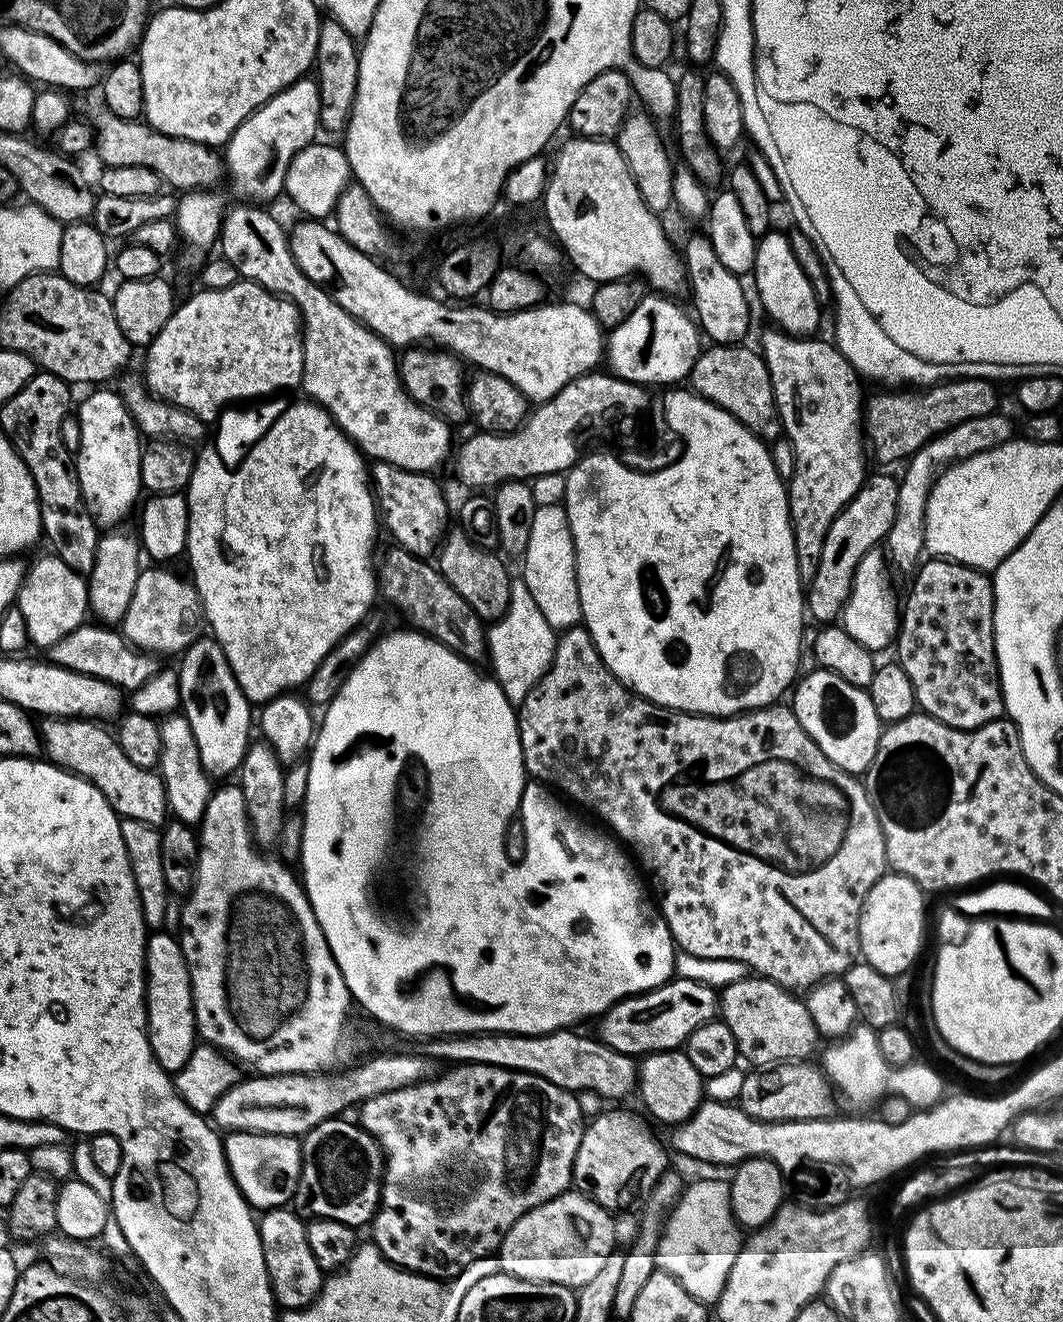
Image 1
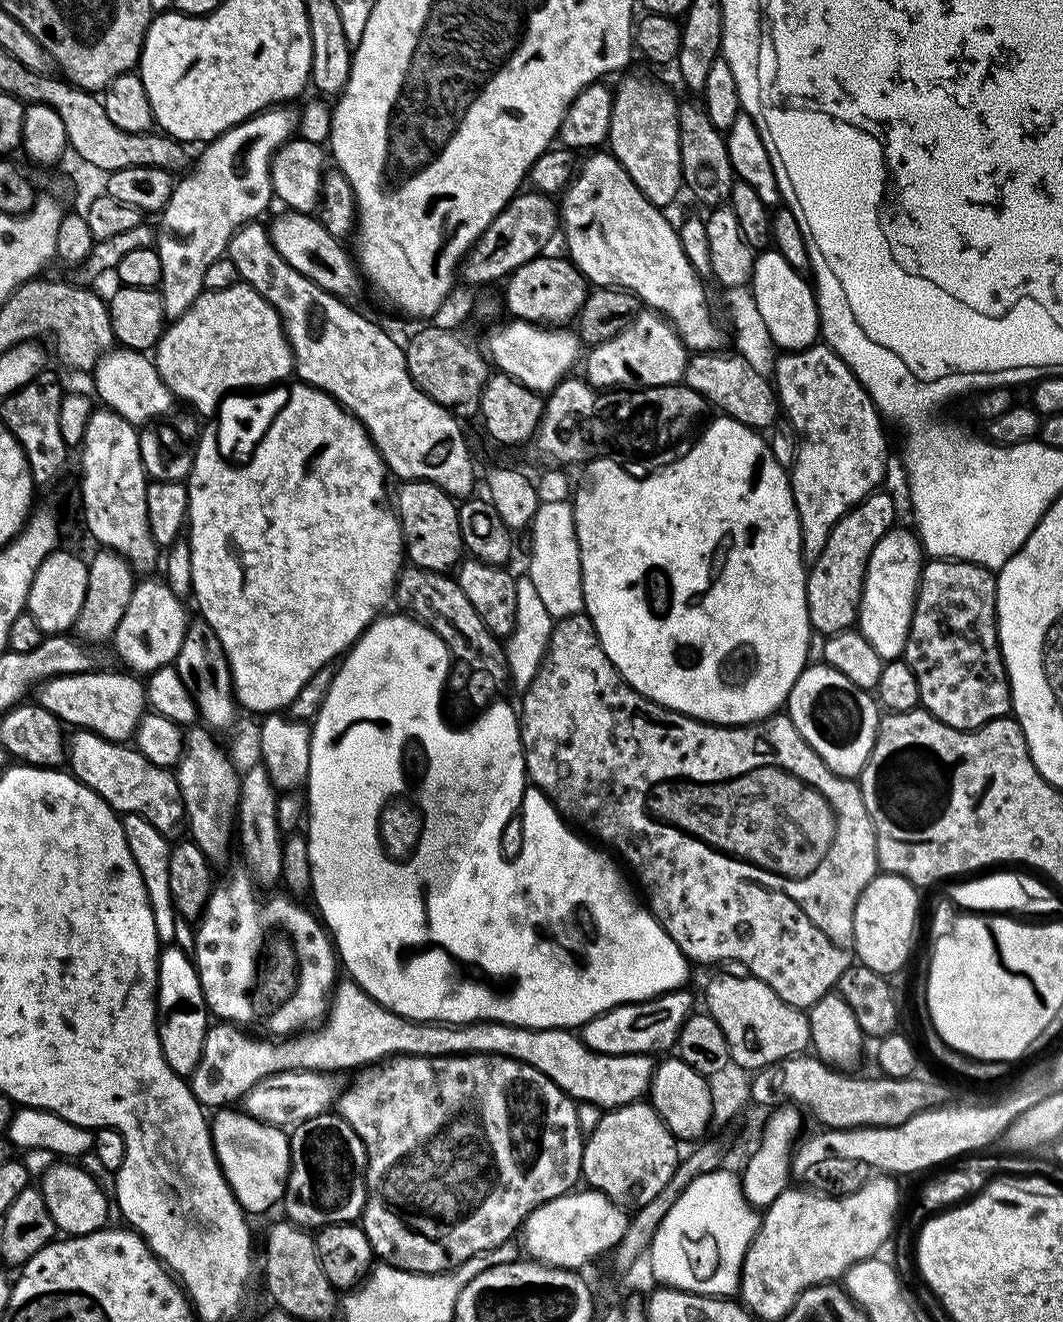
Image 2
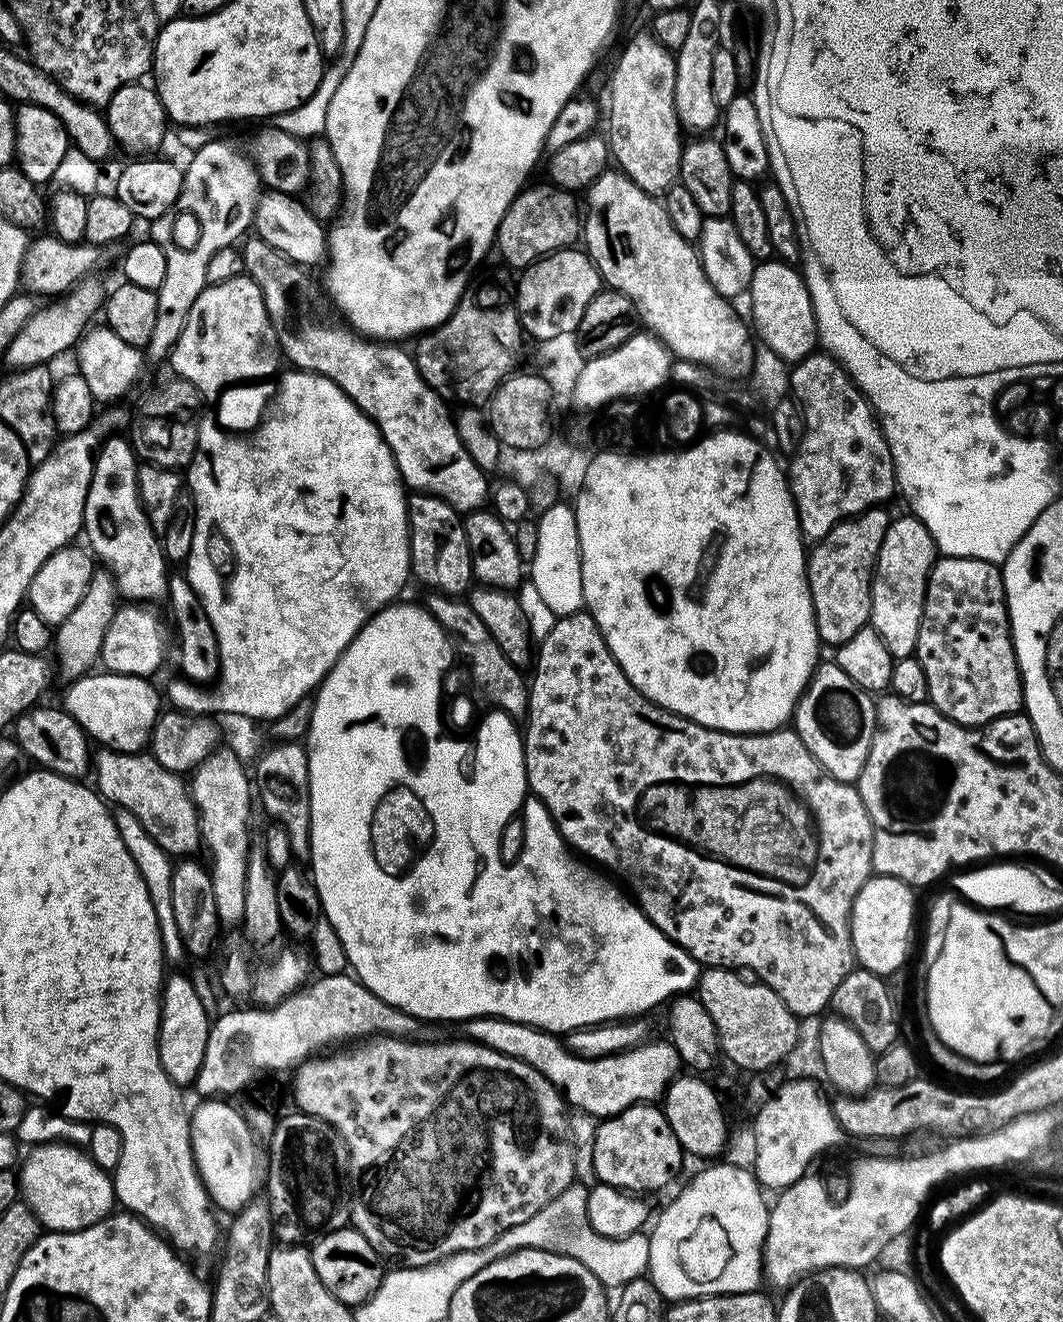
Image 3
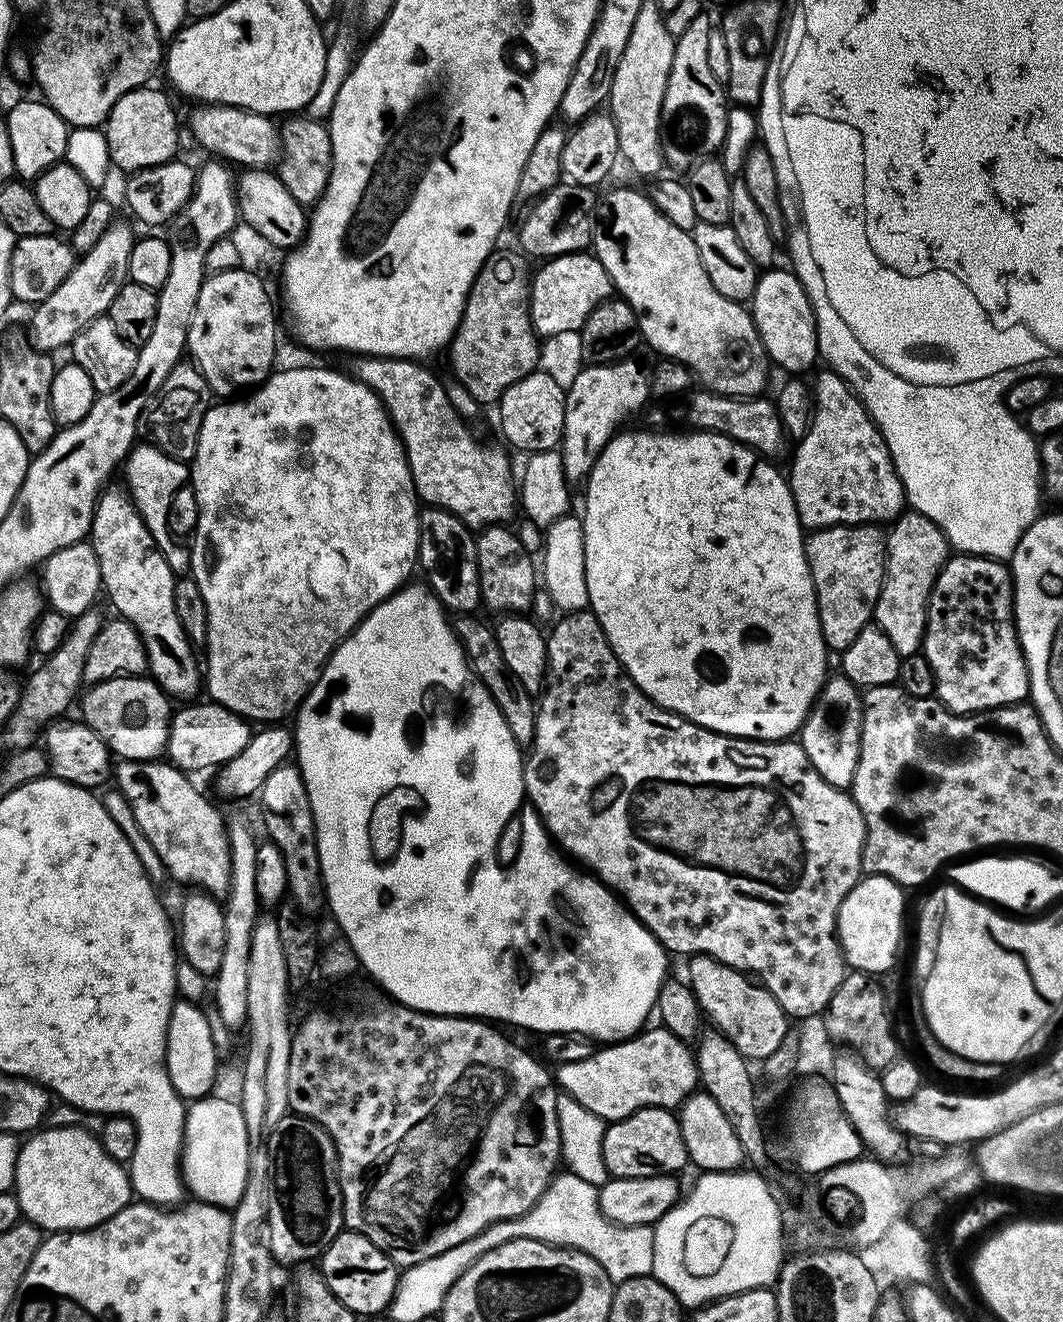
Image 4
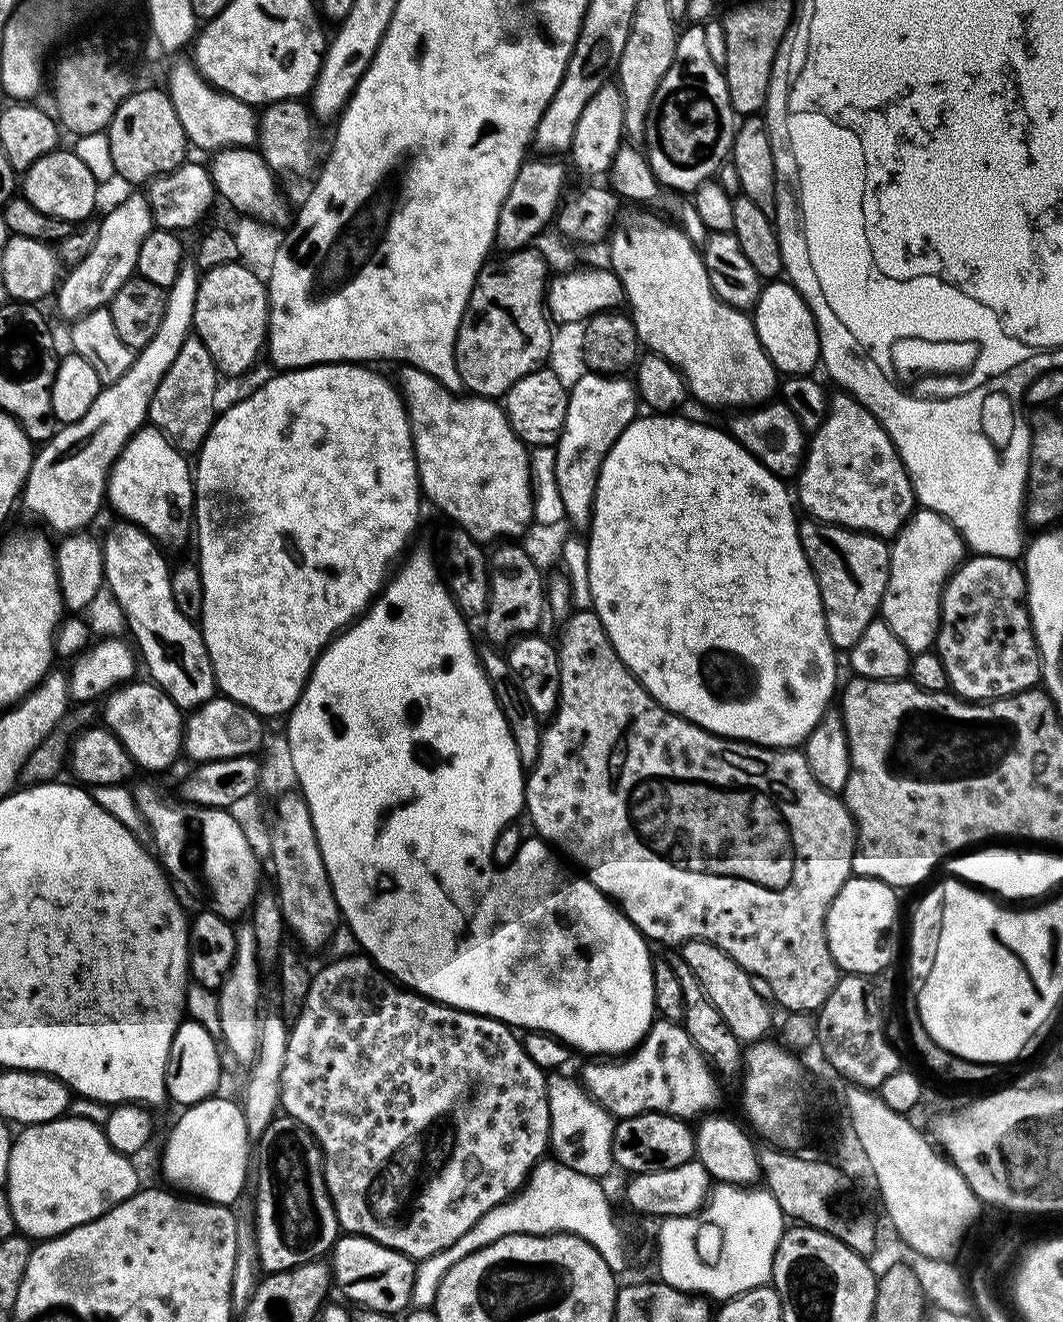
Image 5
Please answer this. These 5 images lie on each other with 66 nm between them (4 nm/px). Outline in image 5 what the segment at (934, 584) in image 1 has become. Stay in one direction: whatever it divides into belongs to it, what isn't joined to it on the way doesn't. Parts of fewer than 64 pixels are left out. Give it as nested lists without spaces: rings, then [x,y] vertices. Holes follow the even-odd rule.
[[[969,555],[944,584],[940,599],[940,629],[936,632],[934,651],[945,667],[952,695],[964,702],[1000,700],[1041,683],[1040,651],[1028,617],[1027,594],[1023,567],[1016,560],[997,556]]]

